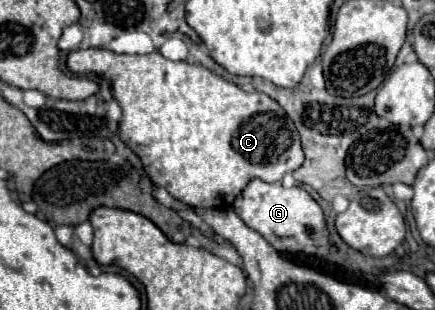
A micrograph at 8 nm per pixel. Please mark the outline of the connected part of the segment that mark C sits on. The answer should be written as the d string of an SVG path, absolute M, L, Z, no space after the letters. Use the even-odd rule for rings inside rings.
M88 48L88 50L74 50L68 54L68 60L66 60L66 66L70 72L74 74L100 74L104 78L110 80L112 84L112 94L116 98L116 102L120 104L122 108L122 120L118 124L118 130L120 130L120 140L138 154L148 178L152 180L152 184L156 186L162 186L166 188L176 200L188 204L188 206L200 206L200 208L228 208L232 206L232 200L246 188L246 184L252 180L252 178L260 178L264 182L278 182L282 180L282 176L286 172L294 172L302 166L304 162L304 152L300 148L300 136L292 124L292 120L288 118L288 114L280 108L280 104L276 100L272 100L270 96L262 94L262 92L244 92L242 88L238 88L236 84L232 82L226 82L224 78L212 74L210 70L206 70L204 66L200 64L188 64L188 62L172 62L168 58L164 58L158 50L156 52L150 52L150 54L144 54L144 56L130 56L130 54L116 54L116 52L110 52L110 50L104 50L104 48Z

